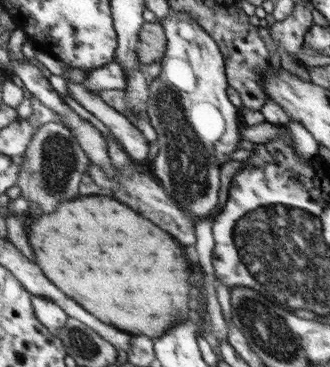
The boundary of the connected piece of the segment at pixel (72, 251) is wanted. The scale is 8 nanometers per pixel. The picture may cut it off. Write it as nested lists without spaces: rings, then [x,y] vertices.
[[[83,196],[61,202],[53,212],[35,218],[27,236],[37,264],[45,268],[45,276],[49,276],[57,288],[69,292],[73,300],[85,304],[85,308],[105,324],[154,339],[160,338],[171,324],[185,318],[189,312],[191,270],[185,250],[179,248],[165,230],[109,196]]]

